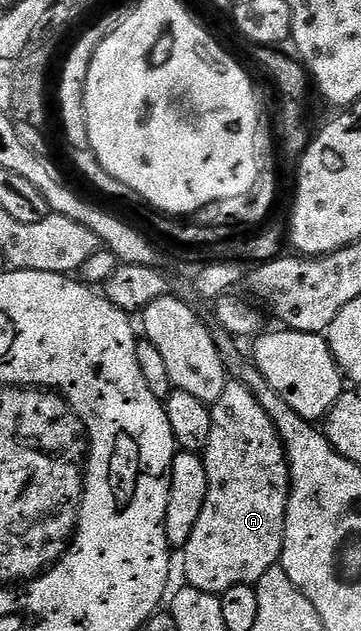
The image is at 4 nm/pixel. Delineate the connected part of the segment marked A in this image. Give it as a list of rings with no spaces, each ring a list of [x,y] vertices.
[[[229,381],[222,389],[222,397],[211,404],[212,424],[210,441],[202,453],[206,465],[206,505],[194,524],[190,541],[182,548],[184,575],[187,586],[202,590],[203,593],[221,596],[234,585],[255,585],[271,567],[280,562],[286,525],[286,505],[290,489],[290,469],[284,446],[274,421],[258,405],[254,393],[246,385]]]

